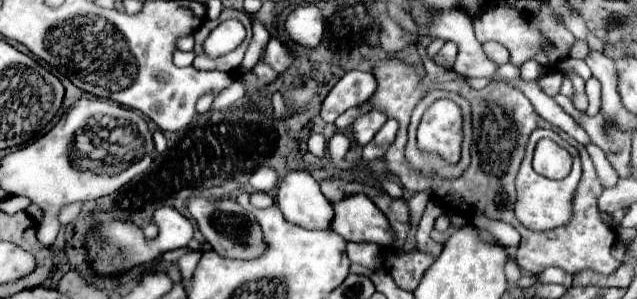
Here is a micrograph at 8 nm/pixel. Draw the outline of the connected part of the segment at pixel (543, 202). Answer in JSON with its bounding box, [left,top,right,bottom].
[516,130,582,230]

